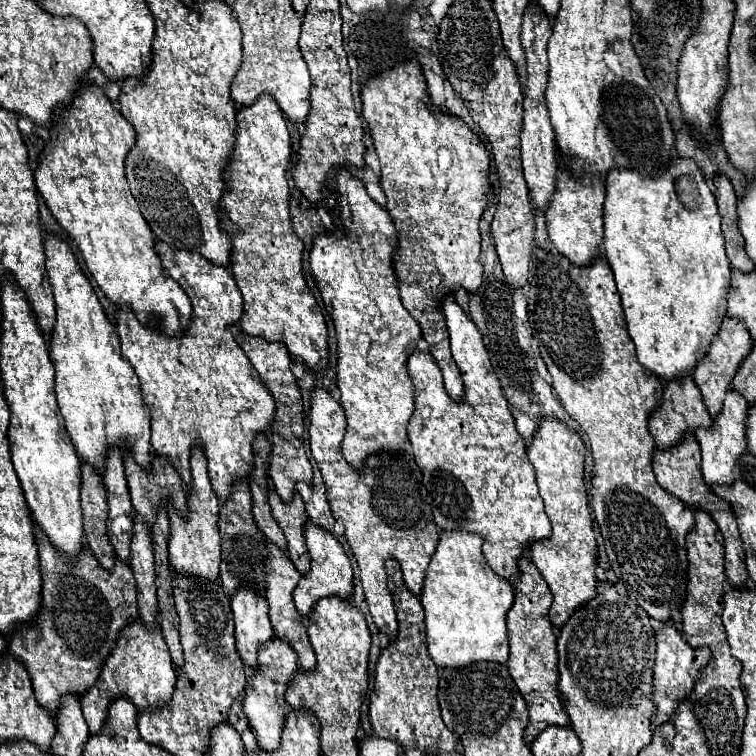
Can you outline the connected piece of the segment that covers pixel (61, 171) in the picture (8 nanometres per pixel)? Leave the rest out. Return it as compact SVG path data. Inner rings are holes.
M81 82L69 104L53 108L53 126L49 132L51 138L45 142L45 148L39 156L39 164L35 168L35 186L45 198L45 204L51 214L77 242L91 276L97 280L97 284L113 304L131 306L143 322L151 316L157 316L161 320L161 330L165 330L167 334L183 332L191 316L189 298L179 288L179 284L173 282L173 278L161 272L161 260L153 250L155 238L143 214L139 212L139 206L131 196L129 184L123 176L125 154L133 148L135 142L133 126L109 102L103 88L99 88L97 84Z

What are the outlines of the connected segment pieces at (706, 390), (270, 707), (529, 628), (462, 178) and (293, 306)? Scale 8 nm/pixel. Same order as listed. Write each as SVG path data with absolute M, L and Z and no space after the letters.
M725 316L725 320L721 322L721 330L713 336L711 346L709 346L705 358L701 358L701 362L697 362L697 366L693 370L693 380L699 386L699 390L703 394L703 400L705 400L705 406L707 406L707 410L709 410L709 414L713 418L719 414L719 410L723 406L723 398L725 398L725 392L729 390L733 372L737 372L737 366L749 354L751 342L753 340L751 340L751 334L745 328L745 324L739 318Z
M273 636L269 642L259 646L257 670L251 674L249 678L251 688L245 690L245 698L243 698L243 714L247 716L247 722L259 746L265 750L275 750L279 746L283 722L287 716L285 690L287 690L287 682L293 678L295 672L297 672L297 654L285 640Z
M523 556L517 560L519 574L511 580L515 602L507 612L507 630L509 630L509 660L507 668L523 694L529 708L529 724L525 728L525 742L531 744L547 726L569 726L569 718L563 712L563 702L557 694L557 636L549 620L551 608L551 590L547 588L543 576L535 564Z
M417 60L397 64L393 70L383 70L377 78L369 78L361 88L363 118L369 124L371 138L381 162L381 188L387 198L387 212L397 226L397 250L393 254L393 268L397 276L397 288L405 310L421 326L423 338L429 344L429 352L443 372L445 390L453 400L463 398L463 380L449 350L449 332L441 314L441 300L445 294L453 294L459 286L469 292L477 290L483 282L483 268L479 262L479 220L491 198L487 182L489 154L483 140L447 108L437 108L427 90L425 76Z
M263 92L257 102L249 106L237 108L237 132L235 132L235 150L225 166L225 194L219 204L221 230L231 236L231 272L243 294L243 314L239 318L239 326L249 336L259 336L267 342L283 342L293 360L305 362L313 370L327 368L329 352L327 352L327 326L321 310L313 294L309 292L303 270L301 270L301 254L303 244L295 236L291 220L289 220L289 186L287 186L287 164L291 158L291 138L287 130L287 122L283 120L283 112L275 98Z

